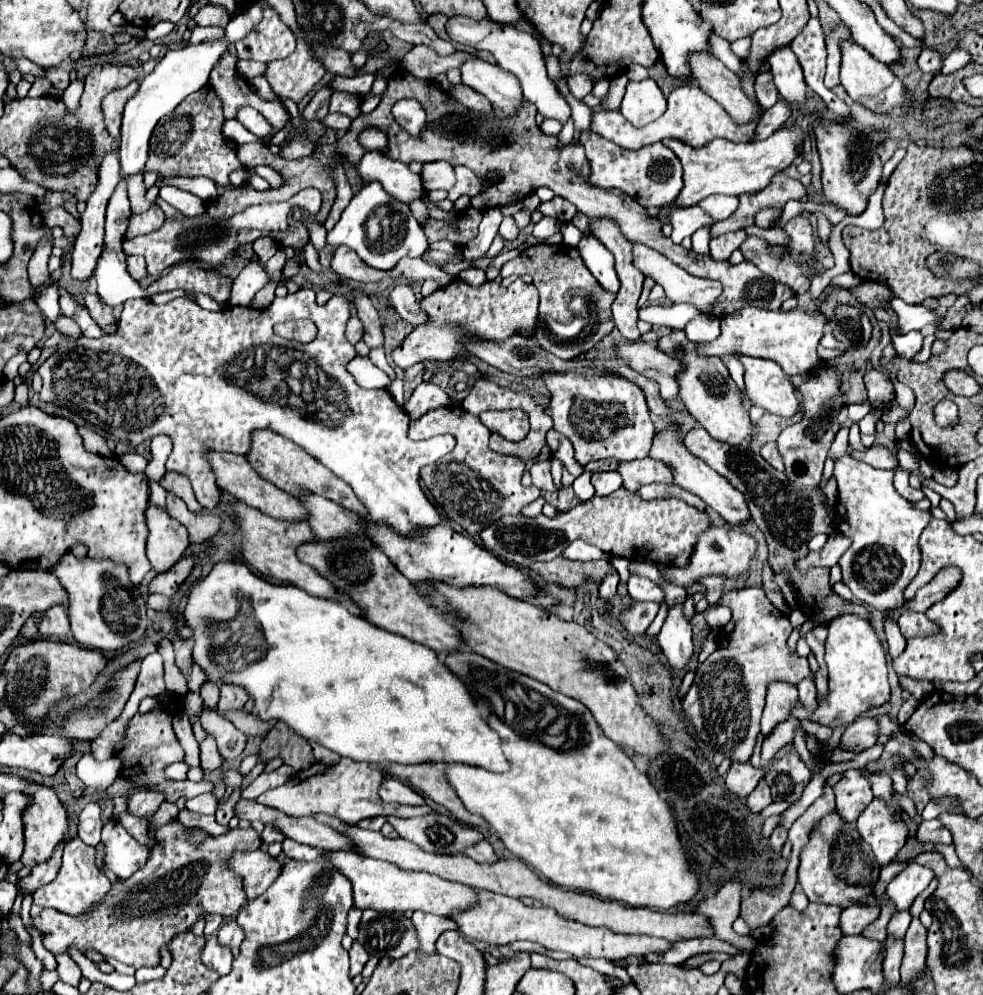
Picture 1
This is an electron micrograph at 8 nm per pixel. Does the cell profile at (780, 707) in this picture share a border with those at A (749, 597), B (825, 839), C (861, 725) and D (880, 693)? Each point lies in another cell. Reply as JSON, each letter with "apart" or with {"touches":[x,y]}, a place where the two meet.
{"A":{"touches":[765,697]},"B":"apart","C":"apart","D":{"touches":[794,708]}}

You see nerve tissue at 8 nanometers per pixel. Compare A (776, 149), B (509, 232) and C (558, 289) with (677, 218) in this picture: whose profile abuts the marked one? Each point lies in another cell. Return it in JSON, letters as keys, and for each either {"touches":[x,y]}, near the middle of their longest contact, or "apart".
{"A":{"touches":[684,206]},"B":"apart","C":"apart"}

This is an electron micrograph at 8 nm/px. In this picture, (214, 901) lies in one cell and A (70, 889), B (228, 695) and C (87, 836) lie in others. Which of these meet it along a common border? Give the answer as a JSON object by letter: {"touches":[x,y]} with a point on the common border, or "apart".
{"A":{"touches":[84,911]},"B":"apart","C":"apart"}

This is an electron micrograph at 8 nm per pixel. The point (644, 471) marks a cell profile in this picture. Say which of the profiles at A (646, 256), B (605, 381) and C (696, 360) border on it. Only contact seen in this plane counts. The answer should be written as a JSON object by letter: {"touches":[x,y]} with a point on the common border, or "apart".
{"A":"apart","B":{"touches":[634,459]},"C":"apart"}

